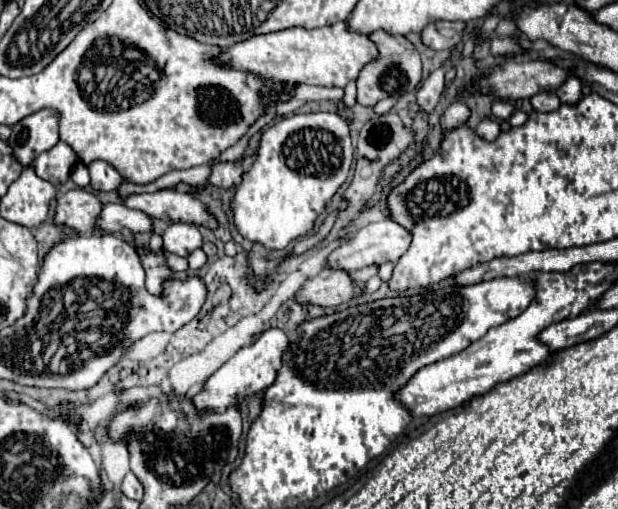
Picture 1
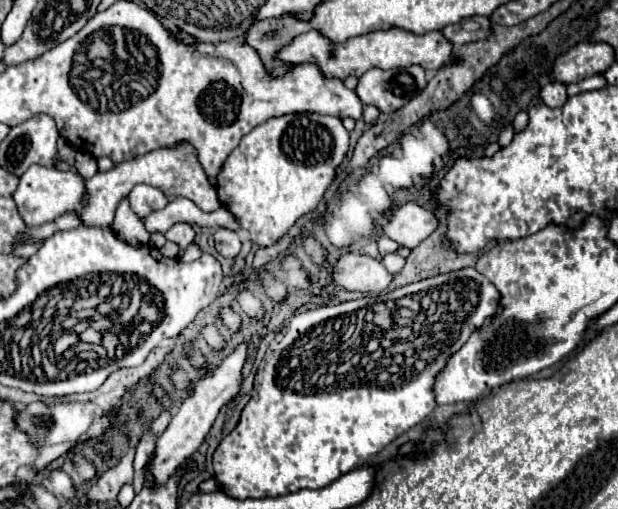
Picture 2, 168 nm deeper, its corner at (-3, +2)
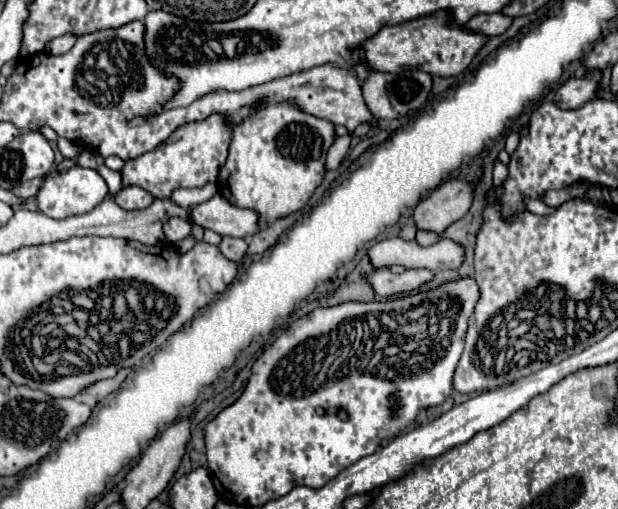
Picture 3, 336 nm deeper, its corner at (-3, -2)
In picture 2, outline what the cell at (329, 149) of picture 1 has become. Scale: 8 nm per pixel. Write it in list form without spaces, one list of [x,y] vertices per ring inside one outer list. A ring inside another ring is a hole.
[[[284,114],[264,124],[258,124],[242,136],[240,144],[230,152],[218,178],[218,200],[238,218],[240,226],[250,232],[250,238],[258,246],[270,246],[304,214],[312,212],[322,200],[326,188],[332,184],[336,168],[342,164],[350,144],[350,134],[336,116],[322,114]]]

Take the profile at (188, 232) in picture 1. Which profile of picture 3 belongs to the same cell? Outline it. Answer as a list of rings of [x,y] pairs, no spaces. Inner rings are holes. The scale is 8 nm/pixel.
[[[172,218],[164,226],[164,234],[166,234],[168,242],[172,242],[172,244],[188,238],[190,232],[192,232],[192,224],[188,220],[184,220],[184,218]]]

